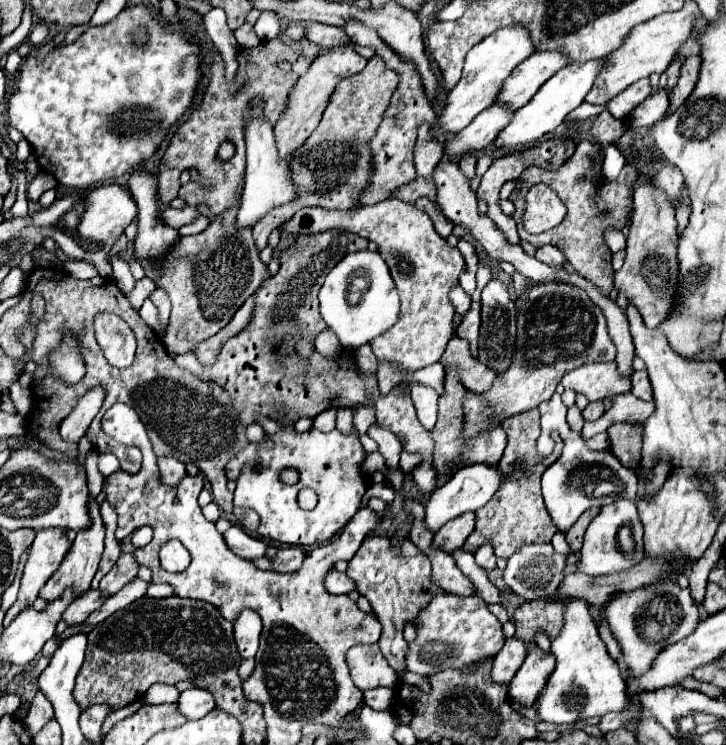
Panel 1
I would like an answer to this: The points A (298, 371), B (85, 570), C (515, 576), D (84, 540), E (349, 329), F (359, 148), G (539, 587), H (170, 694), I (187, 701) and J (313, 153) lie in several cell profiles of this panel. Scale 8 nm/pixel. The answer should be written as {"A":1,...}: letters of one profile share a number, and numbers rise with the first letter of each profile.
{"A":1,"B":2,"C":3,"D":2,"E":4,"F":5,"G":3,"H":6,"I":7,"J":5}

